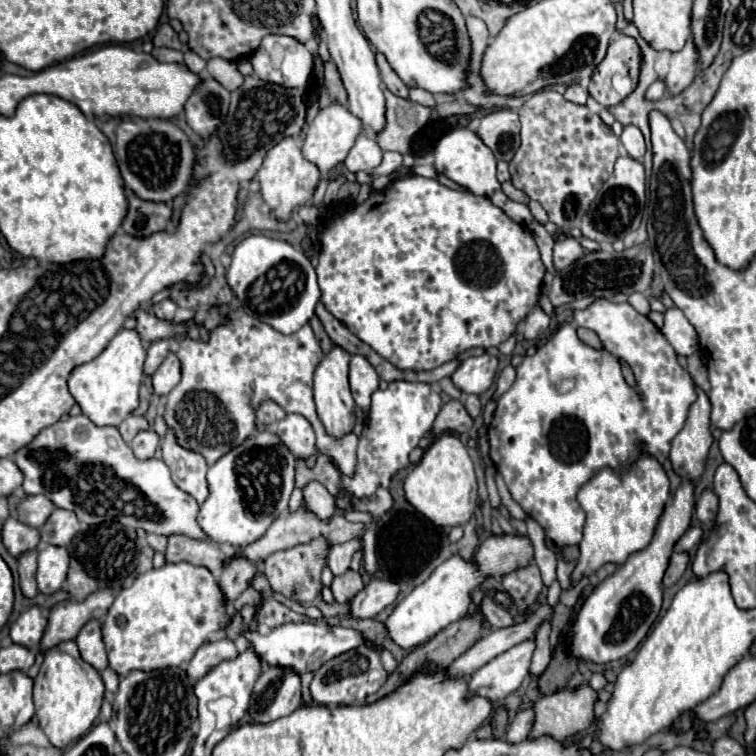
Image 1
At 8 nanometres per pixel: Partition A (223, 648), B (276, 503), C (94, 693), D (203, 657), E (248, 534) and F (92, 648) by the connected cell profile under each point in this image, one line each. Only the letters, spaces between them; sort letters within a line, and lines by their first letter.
A D
B E
C
F

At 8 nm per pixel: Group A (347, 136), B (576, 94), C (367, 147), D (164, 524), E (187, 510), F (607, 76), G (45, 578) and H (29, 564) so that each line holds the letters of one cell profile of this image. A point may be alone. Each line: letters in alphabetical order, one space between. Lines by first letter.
A
B
C
D E
F
G
H

